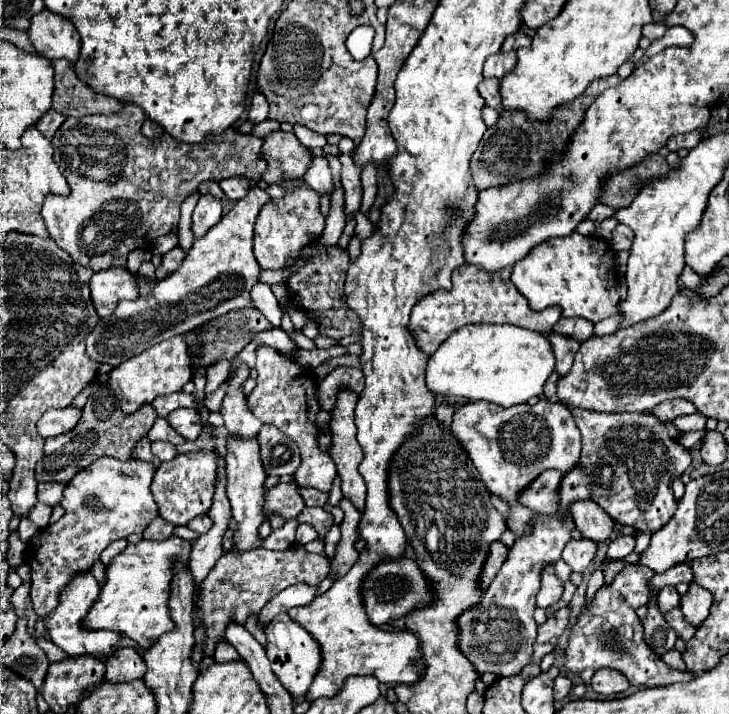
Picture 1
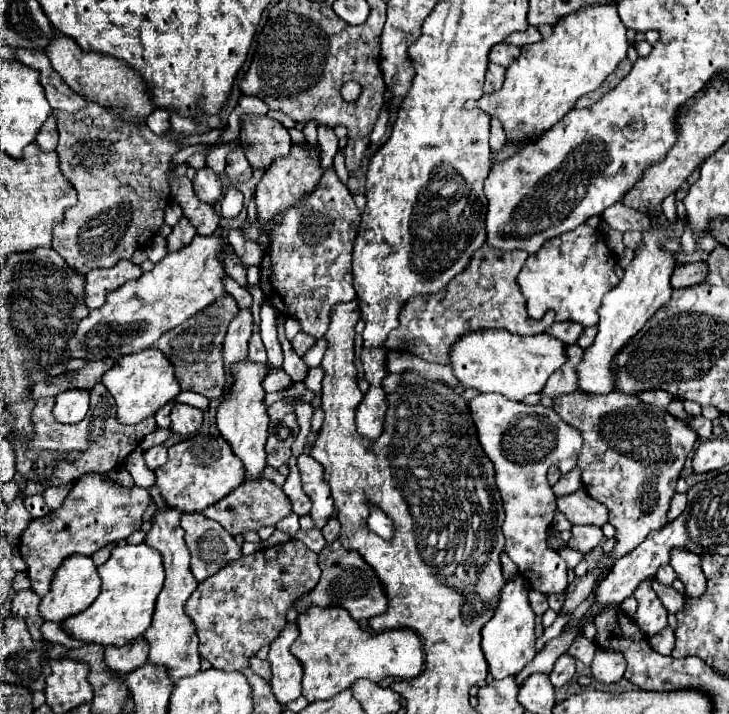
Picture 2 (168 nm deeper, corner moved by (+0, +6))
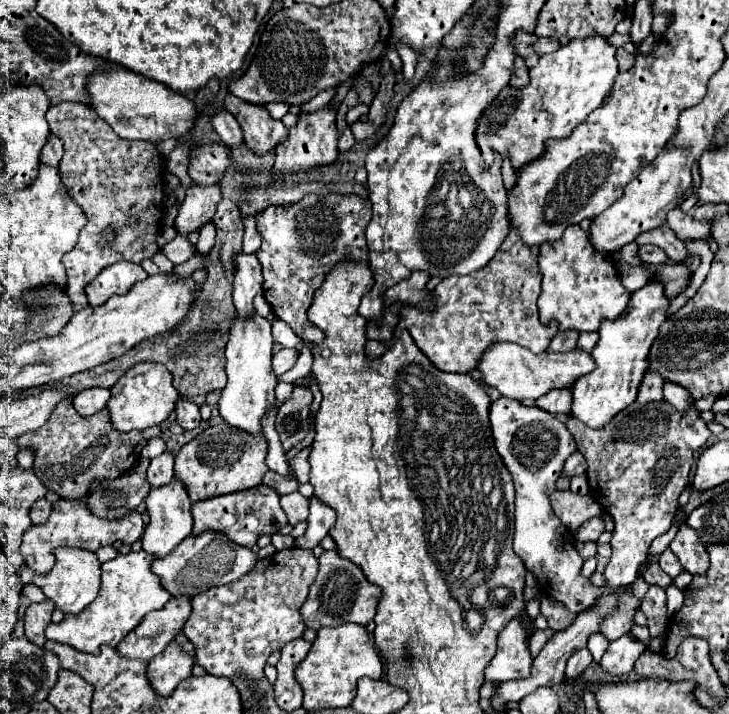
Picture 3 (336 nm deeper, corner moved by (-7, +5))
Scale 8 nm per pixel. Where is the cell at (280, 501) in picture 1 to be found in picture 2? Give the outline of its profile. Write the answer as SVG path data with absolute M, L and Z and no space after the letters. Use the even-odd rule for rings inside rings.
M258 480L258 482L240 484L226 498L216 502L216 506L210 506L210 508L202 510L202 514L206 518L212 518L218 524L222 524L232 536L242 534L246 530L258 530L262 526L276 526L290 512L292 512L292 504L290 504L288 496L284 494L284 490L278 484L274 484L270 480Z

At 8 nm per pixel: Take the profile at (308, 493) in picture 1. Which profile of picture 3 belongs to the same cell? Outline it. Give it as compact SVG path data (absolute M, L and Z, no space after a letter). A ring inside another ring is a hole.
M299 491L283 495L281 497L281 507L287 511L287 521L289 525L297 525L299 521L307 521L309 515L309 499L303 497Z

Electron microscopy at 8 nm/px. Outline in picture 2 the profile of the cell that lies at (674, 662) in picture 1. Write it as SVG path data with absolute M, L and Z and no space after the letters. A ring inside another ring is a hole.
M672 628L662 630L662 634L656 634L656 638L650 640L650 646L660 654L670 656L670 652L674 650L674 630Z

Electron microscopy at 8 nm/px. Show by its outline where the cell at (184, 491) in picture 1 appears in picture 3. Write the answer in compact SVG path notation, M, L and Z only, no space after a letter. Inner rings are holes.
M227 423L207 427L175 455L175 475L185 483L189 499L201 501L225 493L253 489L269 471L265 463L267 441L263 435L249 435Z

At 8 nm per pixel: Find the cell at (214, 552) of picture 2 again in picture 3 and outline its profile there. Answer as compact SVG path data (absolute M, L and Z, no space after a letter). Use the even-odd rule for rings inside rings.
M209 531L199 537L187 537L179 543L175 551L171 551L167 557L159 557L151 563L151 571L161 579L161 587L177 597L177 595L189 595L195 597L197 593L203 593L211 587L227 585L243 575L247 575L255 563L257 555L253 555L251 549L247 547L237 547L237 543L229 543L225 535L217 535L215 531Z

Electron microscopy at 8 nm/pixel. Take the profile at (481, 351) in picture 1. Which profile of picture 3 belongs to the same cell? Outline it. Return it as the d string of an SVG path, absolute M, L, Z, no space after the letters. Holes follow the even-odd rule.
M499 343L499 345L489 347L489 351L485 351L479 363L479 371L483 373L485 383L491 387L497 387L497 391L503 397L511 397L517 401L539 399L551 389L573 387L573 383L579 377L591 373L593 369L595 369L593 357L581 349L573 349L569 353L545 351L541 355L535 355L531 351L525 351L525 347L517 347L513 343Z

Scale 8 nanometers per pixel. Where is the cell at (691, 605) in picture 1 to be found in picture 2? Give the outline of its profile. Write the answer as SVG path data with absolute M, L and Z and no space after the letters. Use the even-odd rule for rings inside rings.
M672 550L672 568L686 586L686 598L700 598L706 592L706 578L700 568L700 556L688 550Z

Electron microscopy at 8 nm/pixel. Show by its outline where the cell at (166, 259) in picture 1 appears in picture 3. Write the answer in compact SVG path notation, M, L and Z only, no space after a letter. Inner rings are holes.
M219 183L217 185L191 185L187 189L185 201L179 207L179 215L175 219L177 233L189 235L193 231L199 231L205 223L213 219L219 201L221 201Z

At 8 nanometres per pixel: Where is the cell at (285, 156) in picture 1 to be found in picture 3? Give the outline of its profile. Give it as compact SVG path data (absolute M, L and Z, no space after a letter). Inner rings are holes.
M227 95L225 109L233 113L237 123L241 125L245 145L253 153L263 155L267 151L273 151L277 143L285 141L287 127L279 119L273 119L263 105L247 103L235 95Z

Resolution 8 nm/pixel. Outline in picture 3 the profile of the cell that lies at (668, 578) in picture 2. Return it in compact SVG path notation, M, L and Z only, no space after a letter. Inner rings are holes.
M665 549L665 551L659 555L657 563L659 563L659 567L661 567L661 569L671 577L671 579L675 579L675 577L683 571L681 563L675 559L675 555L671 553L671 549Z

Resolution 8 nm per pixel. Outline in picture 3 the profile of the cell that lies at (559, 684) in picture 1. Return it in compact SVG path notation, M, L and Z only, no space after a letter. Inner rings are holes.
M587 647L577 649L577 651L569 657L569 661L567 661L565 677L567 677L567 679L575 679L575 677L579 677L579 675L585 671L585 667L589 667L591 663L593 663L593 657L591 657L589 649L587 649Z

